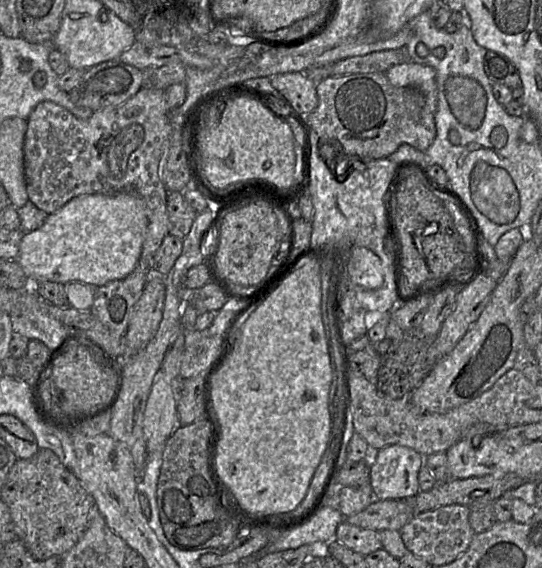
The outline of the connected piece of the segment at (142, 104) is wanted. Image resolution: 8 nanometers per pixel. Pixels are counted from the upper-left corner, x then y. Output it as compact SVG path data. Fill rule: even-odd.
M141 88L137 94L132 98L126 101L124 104L117 107L108 107L106 109L93 111L93 114L90 118L86 120L80 120L76 118L72 113L63 108L60 105L57 105L54 102L47 101L38 104L34 110L31 112L27 118L27 132L25 134L24 140L24 167L25 167L25 177L26 177L26 188L28 193L29 201L32 202L36 207L45 211L48 215L56 212L61 207L63 207L67 202L72 198L84 195L84 194L115 194L119 191L135 192L138 194L146 204L146 214L148 217L148 226L146 237L142 245L142 251L138 263L135 269L125 278L119 280L110 281L102 286L99 286L96 289L94 295L94 302L90 309L90 313L96 317L101 323L103 323L115 337L124 337L129 324L130 316L132 309L141 294L143 293L144 287L151 276L152 271L152 259L155 255L155 252L160 247L164 237L169 234L169 219L167 212L167 190L162 182L162 170L167 160L170 142L171 142L171 132L172 125L169 120L169 111L167 110L166 101L165 101L165 92L164 90L159 89L145 89Z

